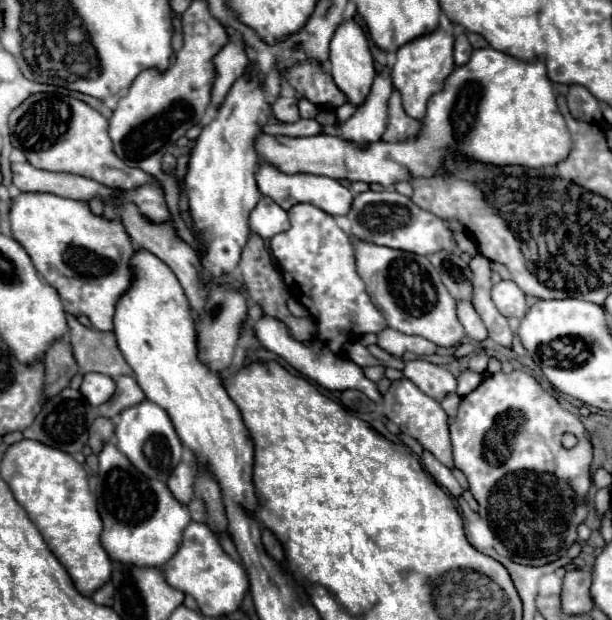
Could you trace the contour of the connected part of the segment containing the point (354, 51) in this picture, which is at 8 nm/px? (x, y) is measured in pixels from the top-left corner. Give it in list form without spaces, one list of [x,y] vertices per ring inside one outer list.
[[[353,19],[349,21],[343,21],[333,39],[331,39],[331,77],[335,81],[335,85],[347,95],[349,103],[353,105],[361,105],[369,93],[369,87],[373,83],[373,77],[375,77],[375,65],[373,65],[373,57],[371,57],[371,51],[369,51],[369,41],[367,41],[367,35],[363,33],[361,25],[355,23]]]

